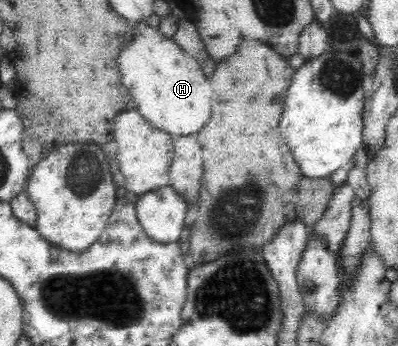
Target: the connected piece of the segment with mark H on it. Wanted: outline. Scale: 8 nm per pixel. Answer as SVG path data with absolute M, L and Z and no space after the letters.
M146 22L134 24L134 38L120 50L122 85L131 97L131 107L157 129L172 138L193 136L206 127L212 116L212 86L204 76L202 65L173 38L165 37Z

